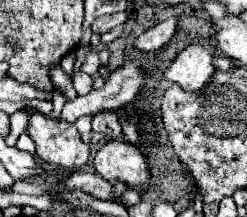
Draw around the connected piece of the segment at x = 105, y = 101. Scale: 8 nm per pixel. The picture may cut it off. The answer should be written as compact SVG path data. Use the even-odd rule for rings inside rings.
M130 60L124 66L116 68L100 90L92 90L86 96L68 100L62 110L64 122L76 122L84 114L96 114L102 110L118 110L124 104L132 102L144 84L144 72L138 62Z

